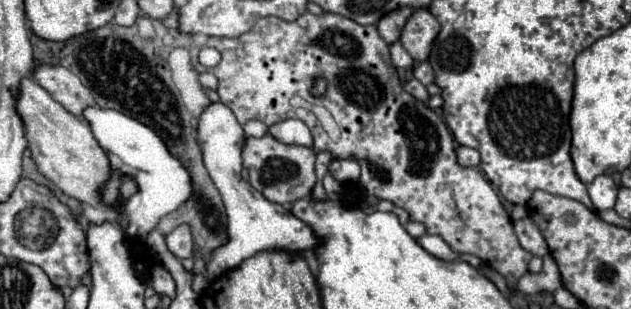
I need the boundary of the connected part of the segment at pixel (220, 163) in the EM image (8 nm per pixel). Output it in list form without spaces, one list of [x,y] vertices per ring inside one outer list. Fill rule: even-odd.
[[[212,103],[200,115],[200,121],[198,121],[198,141],[202,145],[204,165],[206,165],[208,173],[210,173],[216,189],[222,195],[222,201],[224,201],[224,207],[226,207],[226,215],[228,215],[228,241],[220,249],[214,249],[212,251],[212,257],[206,261],[206,275],[210,279],[232,271],[234,267],[240,265],[240,261],[244,261],[244,259],[248,259],[248,257],[264,251],[264,249],[288,249],[290,253],[296,253],[296,251],[314,249],[318,245],[316,235],[312,233],[312,229],[304,221],[300,221],[298,217],[294,217],[286,207],[276,205],[276,203],[270,203],[260,191],[252,189],[250,183],[242,183],[240,171],[242,171],[242,149],[244,149],[246,135],[242,131],[242,125],[236,121],[234,113],[224,103]]]

